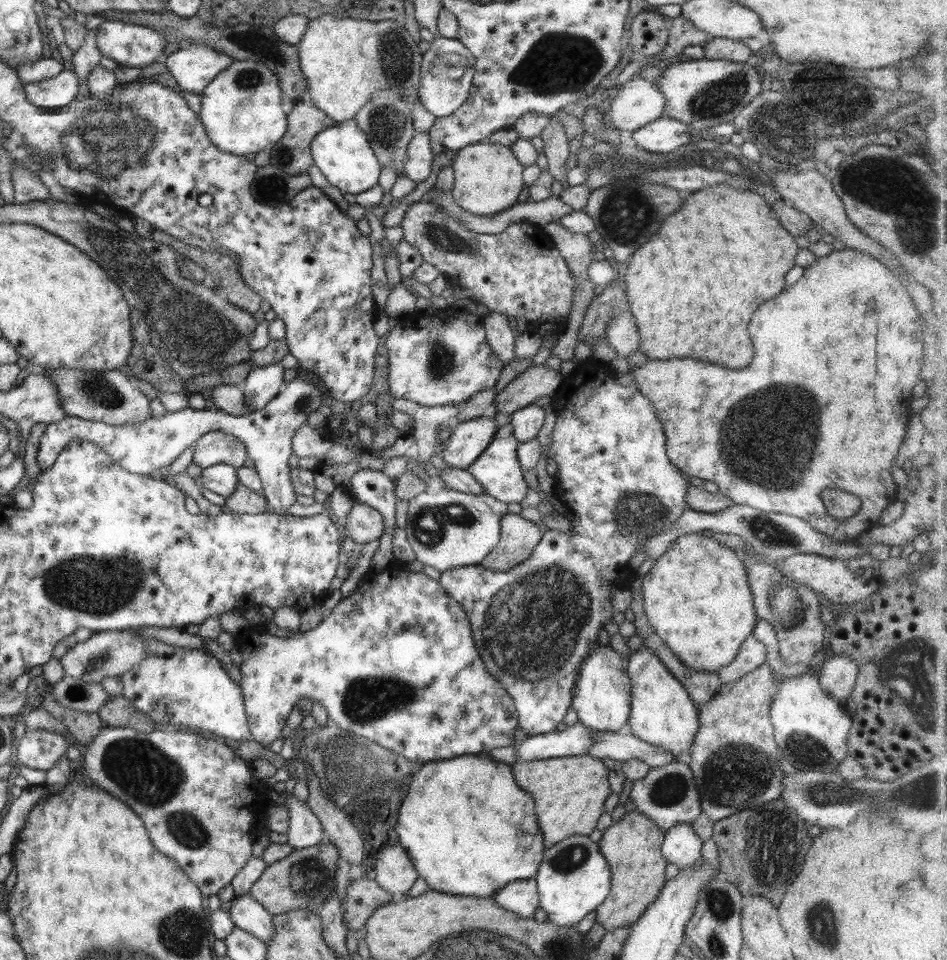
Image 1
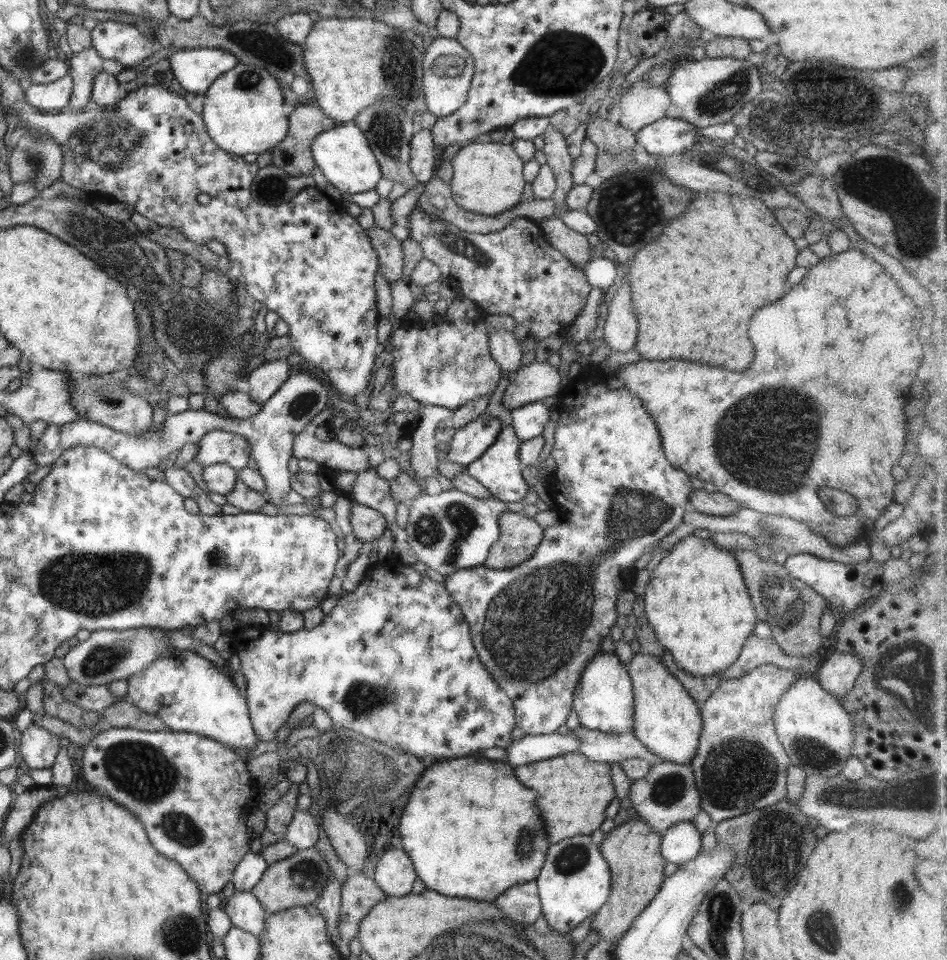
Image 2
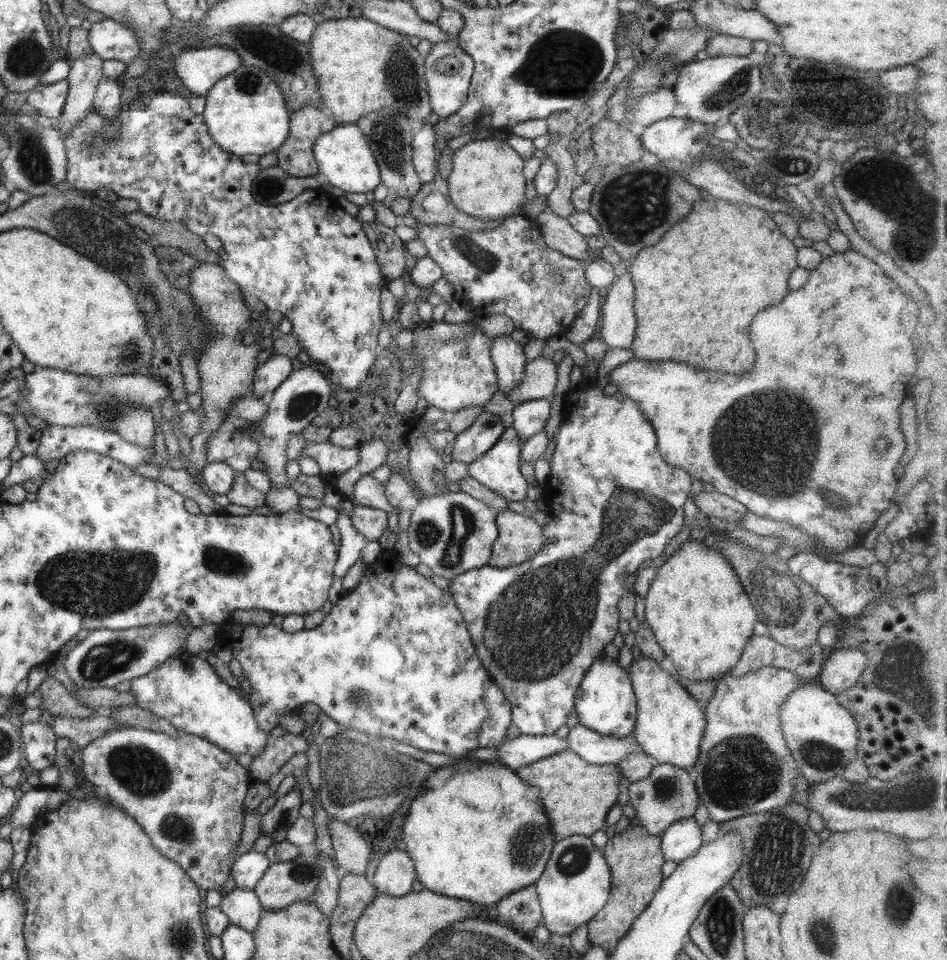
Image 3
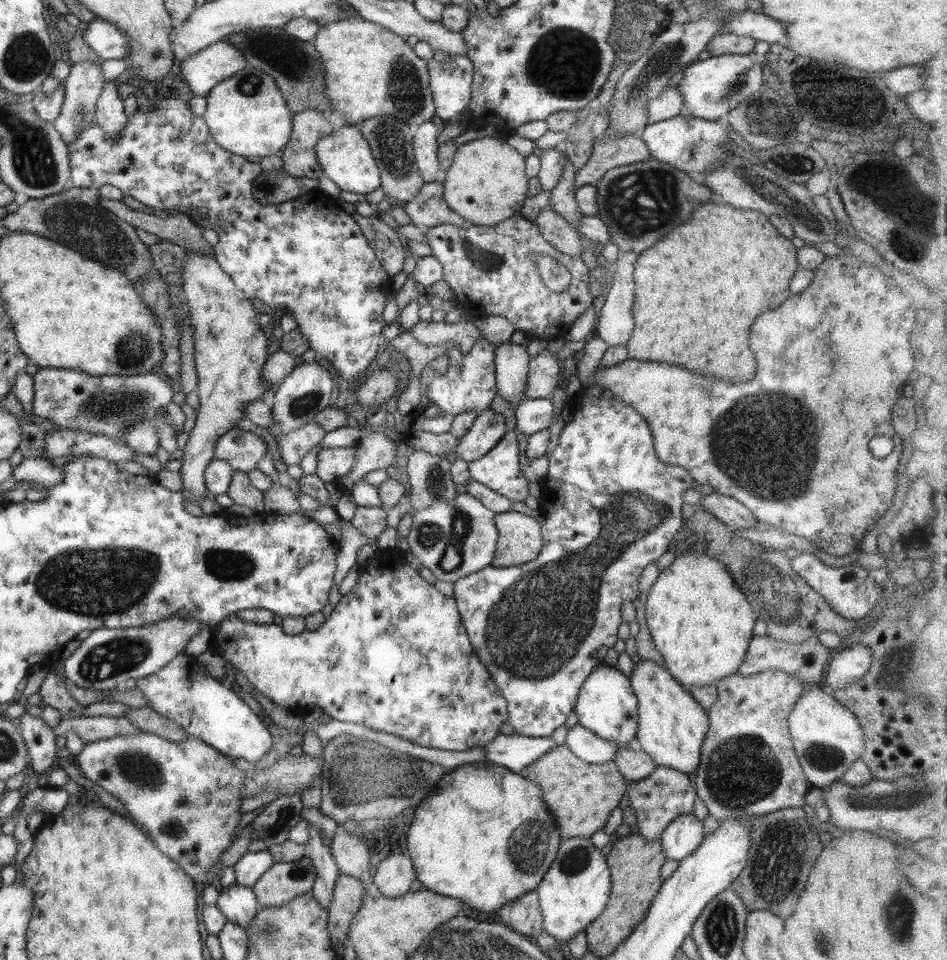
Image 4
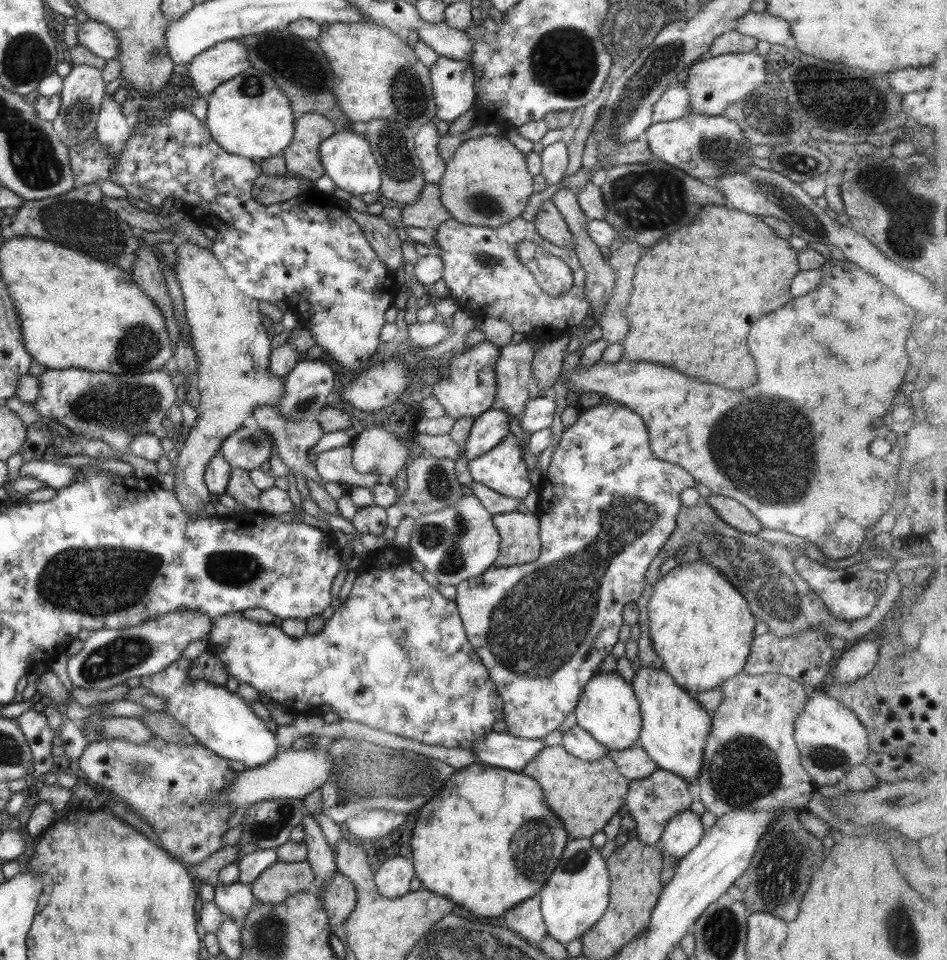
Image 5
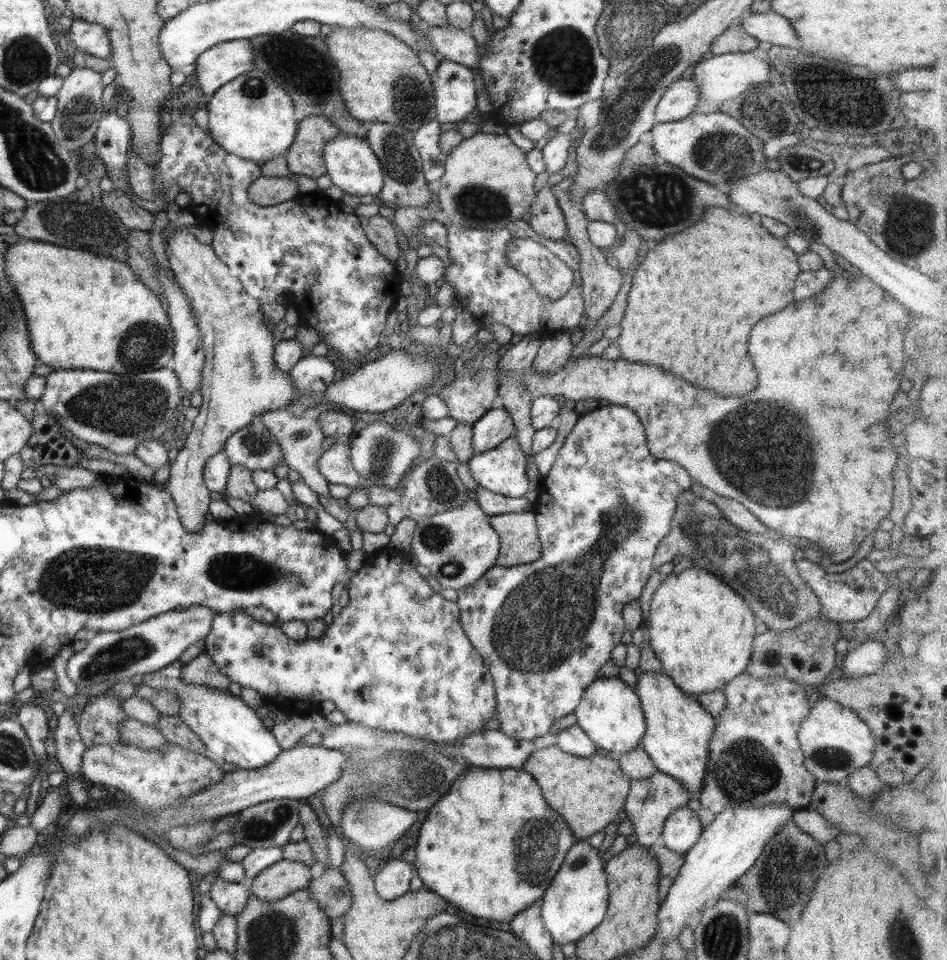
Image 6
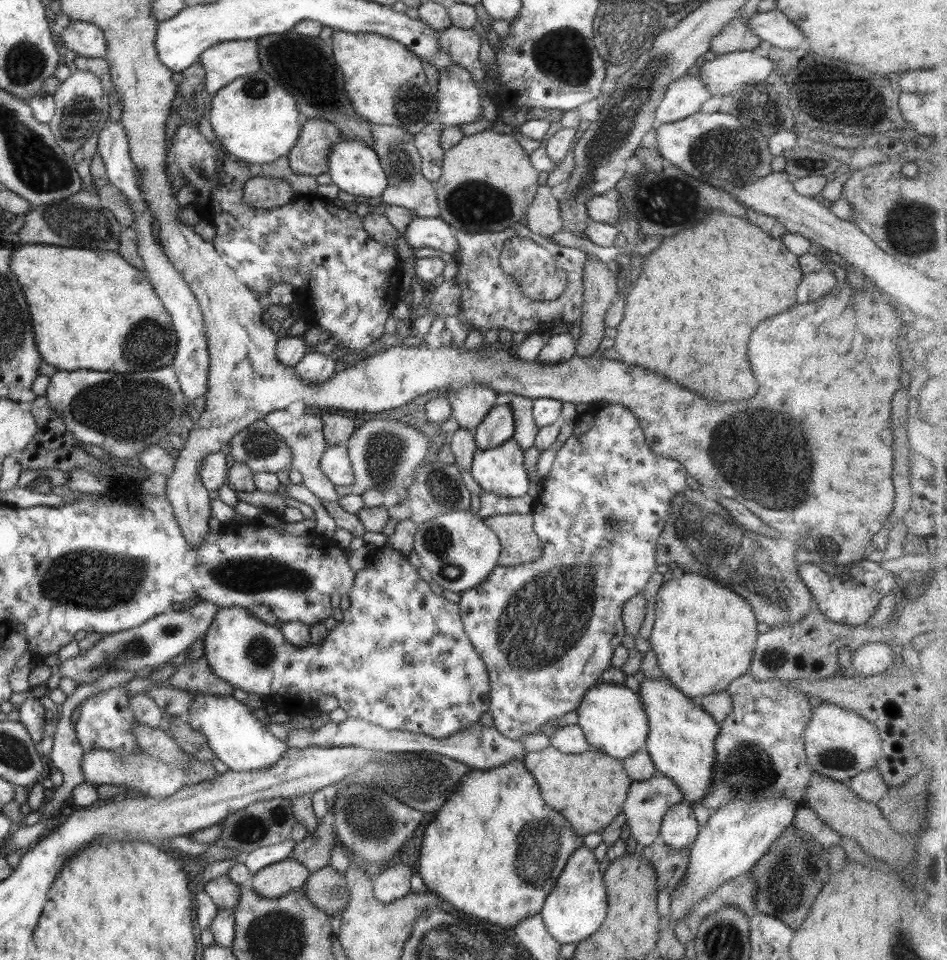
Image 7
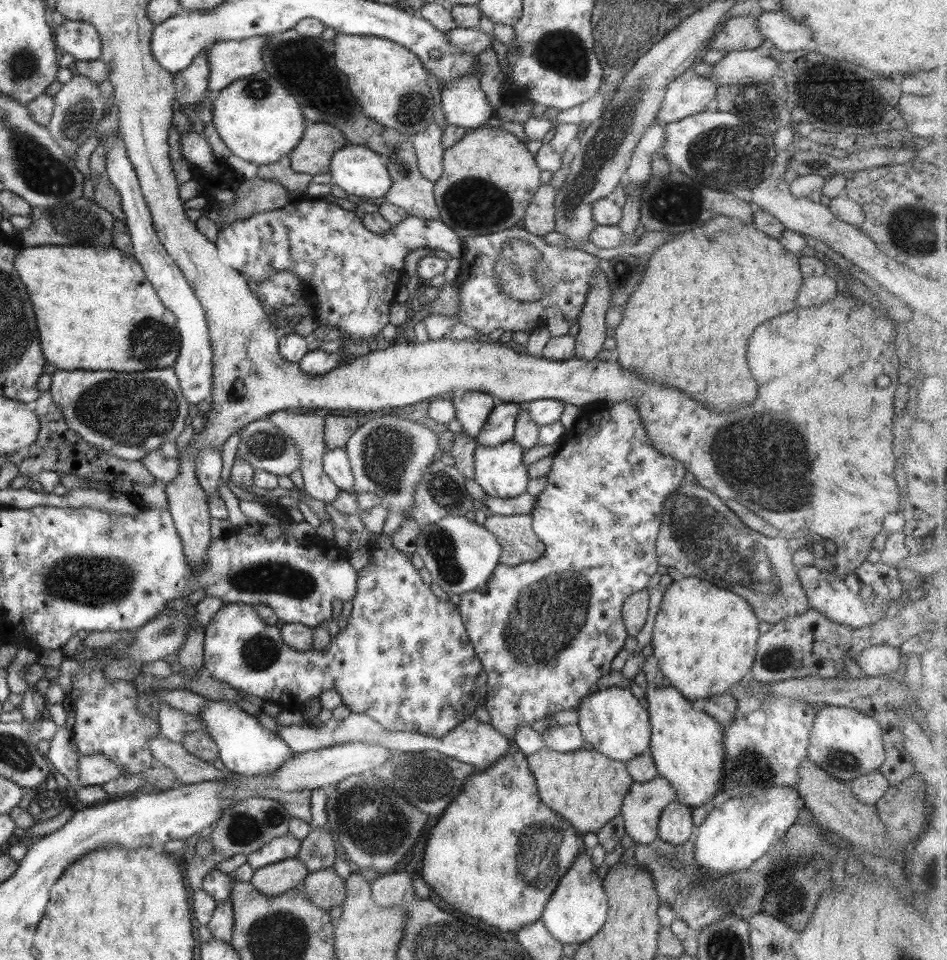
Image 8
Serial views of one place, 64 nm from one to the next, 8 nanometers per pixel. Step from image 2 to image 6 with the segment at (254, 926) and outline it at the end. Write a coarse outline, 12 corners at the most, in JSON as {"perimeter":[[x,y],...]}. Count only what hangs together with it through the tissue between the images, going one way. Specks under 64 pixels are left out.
{"perimeter":[[217,878],[209,897],[222,914],[238,916],[251,890]]}

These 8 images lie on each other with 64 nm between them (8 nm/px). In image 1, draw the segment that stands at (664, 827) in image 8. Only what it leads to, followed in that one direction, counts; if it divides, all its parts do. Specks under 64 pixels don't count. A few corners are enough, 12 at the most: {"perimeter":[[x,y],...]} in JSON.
{"perimeter":[[691,824],[665,831],[661,854],[669,864],[690,867],[702,859]]}

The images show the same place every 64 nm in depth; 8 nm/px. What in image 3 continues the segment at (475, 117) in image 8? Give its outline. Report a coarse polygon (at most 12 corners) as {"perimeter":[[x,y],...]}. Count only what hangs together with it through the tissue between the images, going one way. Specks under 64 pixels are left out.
{"perimeter":[[452,42],[425,58],[426,90],[440,119],[466,102],[474,59]]}

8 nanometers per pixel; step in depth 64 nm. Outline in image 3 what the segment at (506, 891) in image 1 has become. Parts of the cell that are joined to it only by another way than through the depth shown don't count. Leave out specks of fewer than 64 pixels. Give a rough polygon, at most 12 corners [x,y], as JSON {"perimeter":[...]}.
{"perimeter":[[535,884],[496,904],[502,922],[532,934],[543,922]]}

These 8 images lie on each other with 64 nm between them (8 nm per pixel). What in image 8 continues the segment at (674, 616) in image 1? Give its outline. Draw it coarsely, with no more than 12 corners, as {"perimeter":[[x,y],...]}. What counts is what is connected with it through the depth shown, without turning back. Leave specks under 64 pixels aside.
{"perimeter":[[696,576],[662,594],[651,646],[693,702],[750,675],[759,620]]}

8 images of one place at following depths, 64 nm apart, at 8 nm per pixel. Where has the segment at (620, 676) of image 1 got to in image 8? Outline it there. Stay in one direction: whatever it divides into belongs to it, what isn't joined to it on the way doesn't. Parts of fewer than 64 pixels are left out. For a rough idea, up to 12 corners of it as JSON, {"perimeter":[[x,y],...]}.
{"perimeter":[[630,688],[592,690],[583,740],[628,763],[650,749],[649,713]]}

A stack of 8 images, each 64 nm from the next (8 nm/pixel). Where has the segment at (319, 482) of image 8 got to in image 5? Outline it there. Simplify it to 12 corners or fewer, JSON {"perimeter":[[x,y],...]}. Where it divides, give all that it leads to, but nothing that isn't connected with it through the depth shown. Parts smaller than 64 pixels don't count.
{"perimeter":[[278,405],[254,406],[251,420],[275,439],[288,468],[324,484],[308,452],[319,422],[290,421]]}

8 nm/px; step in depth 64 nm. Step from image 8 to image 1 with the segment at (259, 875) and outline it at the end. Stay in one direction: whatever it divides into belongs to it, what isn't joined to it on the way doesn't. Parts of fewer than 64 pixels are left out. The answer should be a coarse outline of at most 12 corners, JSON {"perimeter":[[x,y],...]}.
{"perimeter":[[296,849],[249,894],[273,915],[319,913],[336,891],[337,849]]}

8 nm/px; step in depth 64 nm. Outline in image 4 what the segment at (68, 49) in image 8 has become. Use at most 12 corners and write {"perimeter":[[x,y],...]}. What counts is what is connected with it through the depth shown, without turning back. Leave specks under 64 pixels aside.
{"perimeter":[[96,18],[83,40],[102,61],[132,48],[112,22]]}

